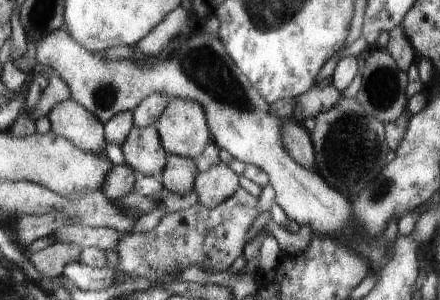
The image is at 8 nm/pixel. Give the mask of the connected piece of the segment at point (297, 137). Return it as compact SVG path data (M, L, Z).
M292 118L283 120L283 142L288 154L299 164L308 170L315 170L317 160L315 158L314 142L310 142L310 136L302 128L302 124L294 124Z

